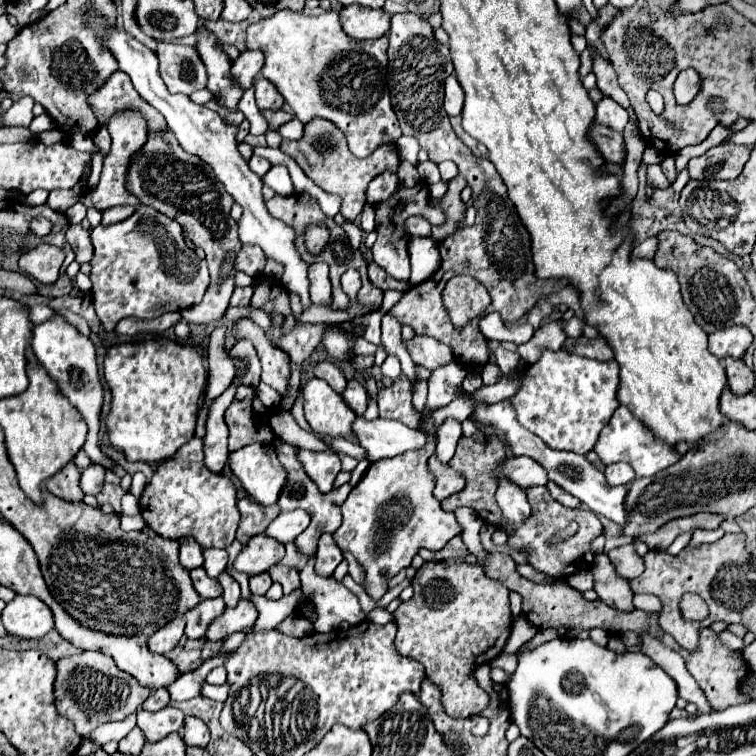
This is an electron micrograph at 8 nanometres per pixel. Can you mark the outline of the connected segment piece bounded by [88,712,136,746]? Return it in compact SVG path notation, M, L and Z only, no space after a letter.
M136 712L123 721L105 723L97 727L89 736L89 740L105 745L110 741L119 742L136 726Z

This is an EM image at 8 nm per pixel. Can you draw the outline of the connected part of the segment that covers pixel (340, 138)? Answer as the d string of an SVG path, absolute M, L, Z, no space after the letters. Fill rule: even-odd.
M314 119L306 125L304 137L300 141L288 141L284 139L280 149L292 157L300 169L326 193L336 193L342 197L342 215L348 221L356 221L362 207L366 205L366 187L368 183L380 175L382 171L396 171L398 169L398 149L396 147L378 147L372 155L366 159L358 159L350 153L346 137L334 123L326 119Z

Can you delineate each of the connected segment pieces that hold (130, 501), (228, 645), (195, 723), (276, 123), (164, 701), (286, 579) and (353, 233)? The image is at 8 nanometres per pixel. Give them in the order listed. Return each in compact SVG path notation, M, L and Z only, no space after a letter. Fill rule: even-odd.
M130 492L124 494L121 500L122 512L125 515L137 515L141 512L139 499Z
M234 633L230 639L226 639L226 641L222 643L221 649L213 657L222 653L235 651L240 646L240 643L242 643L242 637L246 637L246 635L244 635L244 633L238 633L238 635Z
M186 717L184 719L184 731L182 731L182 739L186 745L196 745L196 747L206 747L210 733L208 727L202 719L198 717Z
M262 109L260 113L266 117L266 121L268 121L268 125L270 125L272 131L278 131L284 123L288 123L288 121L294 119L294 115L286 113L286 111L266 111L266 109Z
M156 689L146 701L144 701L144 709L146 711L160 711L160 709L164 709L166 705L168 705L168 701L170 701L170 695L168 695L168 689Z
M274 565L270 569L270 577L272 577L274 583L280 583L282 585L284 595L290 595L292 591L296 591L300 587L300 577L298 577L298 571L296 569Z
M346 222L342 225L343 229L346 229L348 231L348 238L350 241L350 246L353 247L353 249L358 249L361 246L362 242L362 233L363 231L360 231L359 227L356 227L353 222Z

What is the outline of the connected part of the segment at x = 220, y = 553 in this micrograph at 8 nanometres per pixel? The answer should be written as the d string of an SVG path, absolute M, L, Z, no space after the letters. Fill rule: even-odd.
M204 549L204 569L210 577L218 577L228 563L228 553L224 549Z

